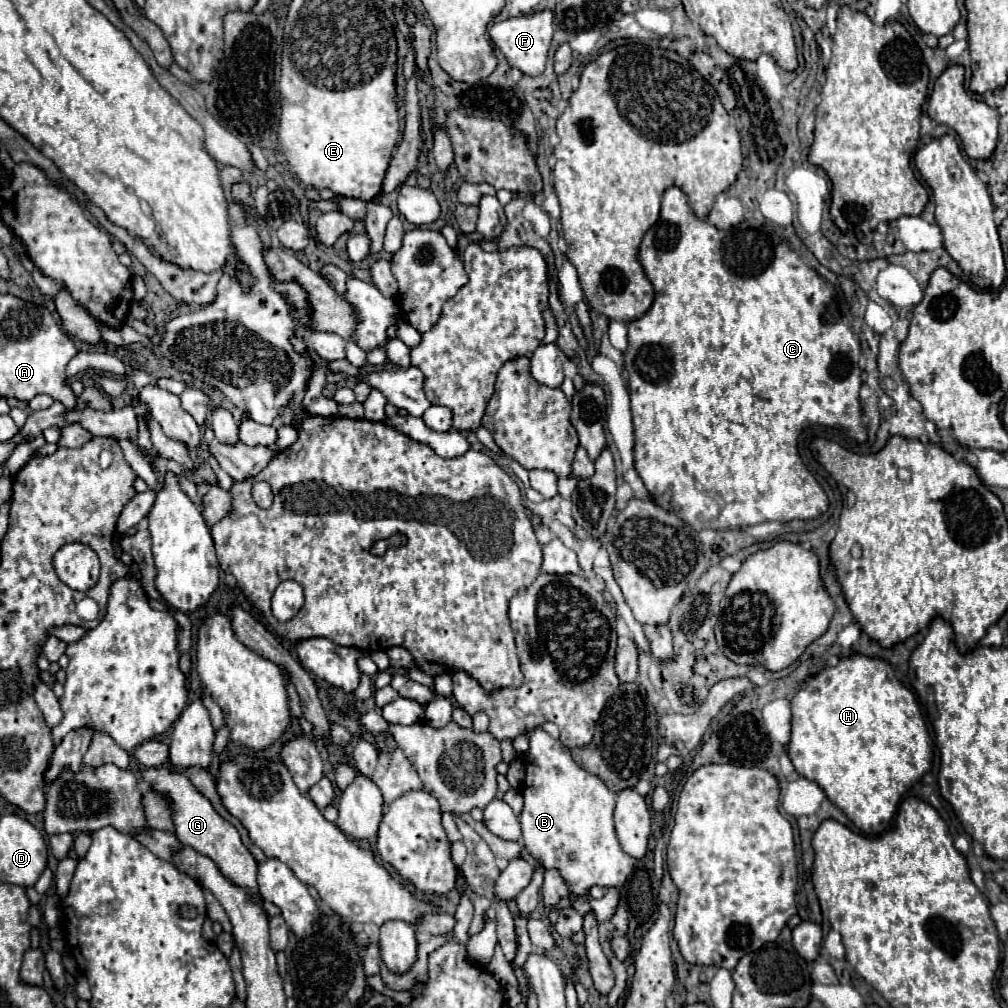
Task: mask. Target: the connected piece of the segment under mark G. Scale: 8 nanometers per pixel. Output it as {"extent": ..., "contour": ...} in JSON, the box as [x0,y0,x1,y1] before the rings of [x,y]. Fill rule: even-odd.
{"extent":[144,766,260,896],"contour":[[[170,766],[146,768],[144,770],[144,780],[146,780],[148,786],[152,786],[152,788],[156,788],[160,792],[166,792],[172,798],[174,826],[176,826],[178,840],[184,846],[196,848],[196,852],[200,852],[202,856],[208,856],[220,868],[222,876],[228,876],[228,880],[232,880],[232,884],[240,884],[240,888],[248,888],[248,892],[252,892],[252,896],[260,896],[258,880],[256,880],[258,862],[244,848],[236,828],[214,812],[212,804],[190,784],[190,780],[184,774],[172,772]]]}

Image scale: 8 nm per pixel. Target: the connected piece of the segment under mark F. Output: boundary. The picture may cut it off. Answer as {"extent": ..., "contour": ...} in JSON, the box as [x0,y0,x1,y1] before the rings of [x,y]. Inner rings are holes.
{"extent":[490,10,554,76],"contour":[[[538,10],[528,16],[508,18],[504,22],[496,22],[490,28],[490,38],[492,38],[494,46],[506,56],[510,66],[520,68],[528,76],[538,76],[544,72],[544,62],[546,62],[548,48],[552,42],[552,32],[554,32],[552,20],[554,20],[552,10]]]}

